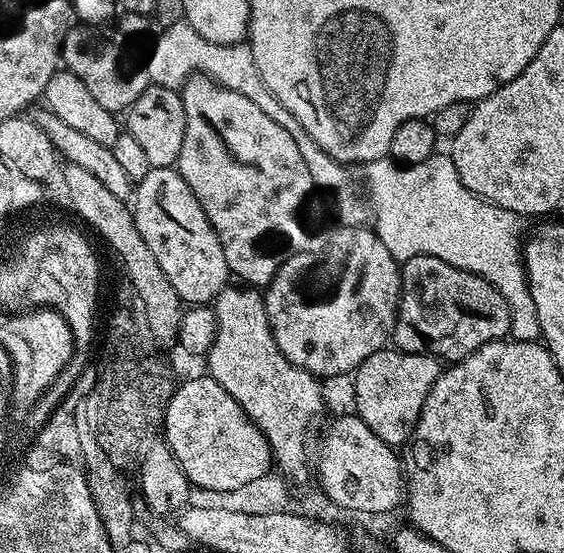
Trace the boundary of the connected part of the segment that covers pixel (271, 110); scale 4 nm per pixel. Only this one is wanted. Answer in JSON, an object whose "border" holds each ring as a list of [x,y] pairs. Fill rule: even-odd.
{"border":[[[186,20],[164,26],[156,34],[148,53],[149,61],[144,62],[144,67],[152,84],[180,90],[190,77],[204,75],[231,91],[239,91],[239,95],[247,95],[247,99],[251,99],[251,103],[255,103],[259,111],[264,111],[270,119],[275,119],[275,123],[279,123],[279,127],[283,127],[283,131],[287,131],[287,135],[295,139],[295,144],[307,163],[307,171],[311,171],[314,190],[321,192],[322,189],[329,196],[333,213],[340,224],[371,230],[383,243],[383,247],[391,251],[398,263],[404,263],[419,255],[431,255],[443,259],[443,263],[451,263],[451,267],[459,267],[463,271],[487,279],[487,283],[491,283],[495,291],[499,291],[499,295],[507,299],[507,307],[511,311],[509,337],[514,341],[542,340],[539,311],[535,307],[535,299],[531,299],[531,287],[525,274],[523,234],[526,232],[526,222],[520,213],[498,209],[496,205],[467,191],[467,187],[463,187],[463,179],[459,179],[459,171],[455,171],[452,156],[445,154],[444,157],[444,152],[438,151],[423,159],[423,163],[414,165],[402,165],[392,159],[372,161],[366,165],[344,165],[331,159],[331,155],[327,155],[327,151],[323,151],[323,147],[319,147],[319,143],[315,143],[315,139],[311,139],[307,131],[303,131],[303,123],[299,123],[299,119],[295,119],[295,115],[291,115],[291,111],[287,111],[287,107],[283,107],[283,103],[275,99],[267,83],[263,83],[263,75],[259,75],[259,67],[255,67],[255,55],[251,55],[249,44],[211,43],[203,39],[203,35],[199,35],[199,31],[195,31],[195,27],[191,27]]]}

